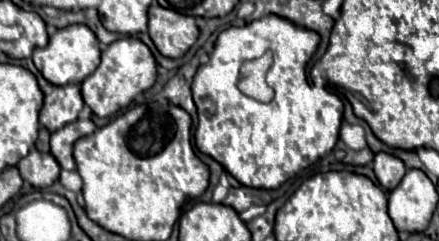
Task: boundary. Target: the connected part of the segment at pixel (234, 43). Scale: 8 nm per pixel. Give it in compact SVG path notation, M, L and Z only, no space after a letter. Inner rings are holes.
M264 16L244 26L230 26L224 32L220 32L210 60L198 68L192 82L192 94L198 108L196 146L200 152L218 160L240 184L268 190L278 188L290 176L304 170L306 166L310 166L312 162L316 162L334 148L342 124L344 104L338 96L330 96L330 92L326 90L314 90L304 72L304 66L316 52L318 44L320 44L318 32L312 32L308 28L296 28L296 24L292 24L290 20L280 20L280 16ZM266 50L272 50L274 54L274 64L266 78L266 82L276 92L270 104L262 104L256 102L254 98L248 98L236 86L240 76L240 64L248 58L262 56Z

